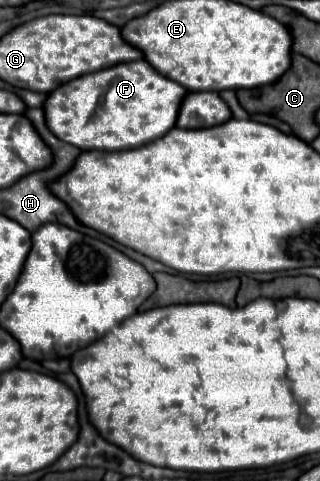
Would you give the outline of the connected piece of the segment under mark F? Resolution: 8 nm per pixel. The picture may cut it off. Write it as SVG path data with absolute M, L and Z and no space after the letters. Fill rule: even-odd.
M135 60L61 84L47 94L43 112L51 132L79 150L127 150L167 134L185 94L181 84L161 76L145 60Z

